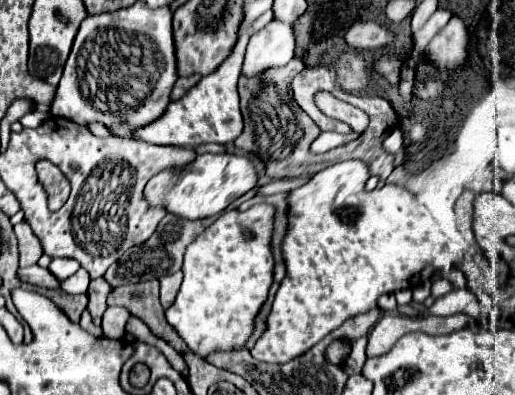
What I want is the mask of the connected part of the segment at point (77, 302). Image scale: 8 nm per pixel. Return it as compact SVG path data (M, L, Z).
M43 289L41 293L45 293L61 311L65 311L65 315L67 315L71 321L79 323L79 317L81 317L81 313L83 313L85 307L87 307L87 295L69 295L69 293L65 293L63 289L55 289L55 291Z

